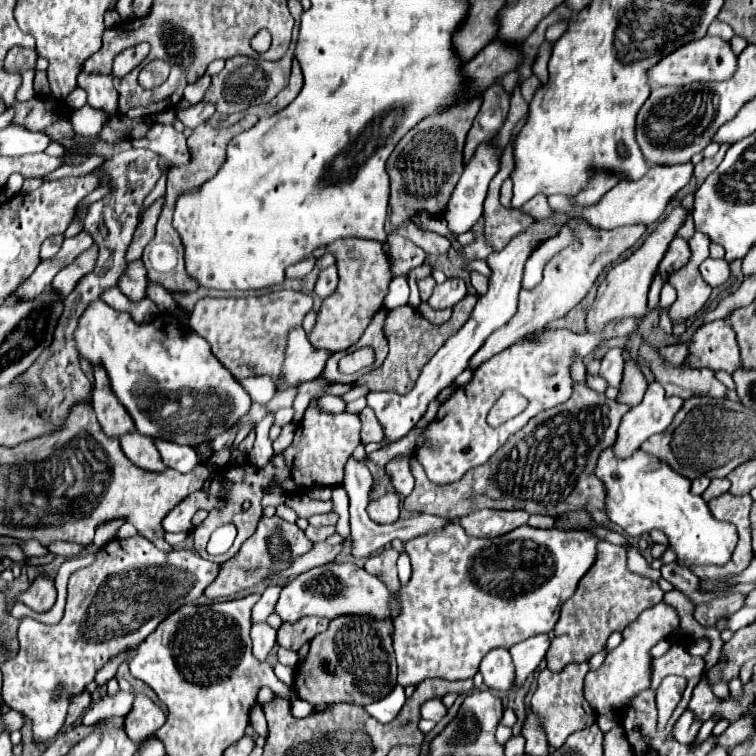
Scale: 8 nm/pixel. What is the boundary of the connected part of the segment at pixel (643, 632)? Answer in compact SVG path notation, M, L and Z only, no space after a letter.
M657 603L655 607L643 611L633 623L629 623L623 631L623 641L619 647L615 647L603 661L603 665L597 671L589 671L585 677L585 699L591 703L591 707L605 715L615 713L627 707L627 703L647 689L651 685L651 673L653 673L653 657L651 647L657 645L661 639L665 639L671 631L675 631L679 625L677 611L667 603Z

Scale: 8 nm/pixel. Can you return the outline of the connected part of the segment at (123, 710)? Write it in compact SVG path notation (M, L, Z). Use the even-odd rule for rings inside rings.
M117 691L115 695L105 695L97 703L93 703L83 715L83 725L95 725L99 719L113 715L127 715L131 711L135 693L133 691Z

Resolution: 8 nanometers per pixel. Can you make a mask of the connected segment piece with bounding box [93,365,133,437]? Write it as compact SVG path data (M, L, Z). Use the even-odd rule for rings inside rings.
M95 365L95 389L93 389L93 409L97 415L99 425L103 427L105 435L125 435L133 431L133 419L121 401L115 397L113 389L109 387L107 371L101 365Z

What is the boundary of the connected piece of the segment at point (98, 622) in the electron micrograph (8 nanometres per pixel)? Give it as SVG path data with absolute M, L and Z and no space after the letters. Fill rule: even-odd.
M135 535L129 539L113 539L111 543L103 545L97 551L97 557L91 565L75 571L69 577L65 615L57 625L45 625L31 617L25 617L21 621L21 627L19 627L21 649L19 649L17 657L13 657L1 665L1 673L3 673L1 699L3 699L3 703L9 709L13 709L33 721L33 733L35 733L37 741L55 737L65 723L67 709L63 709L63 707L69 705L69 699L73 695L79 695L81 691L85 691L85 685L93 681L97 669L101 669L109 659L117 657L119 653L127 651L127 649L135 649L173 611L177 611L181 605L193 603L199 595L203 595L205 587L215 581L219 571L221 571L219 563L199 557L195 551L173 549L169 553L163 553L157 547L153 547L151 541L143 539L141 535ZM57 685L63 687L61 693L55 691Z

